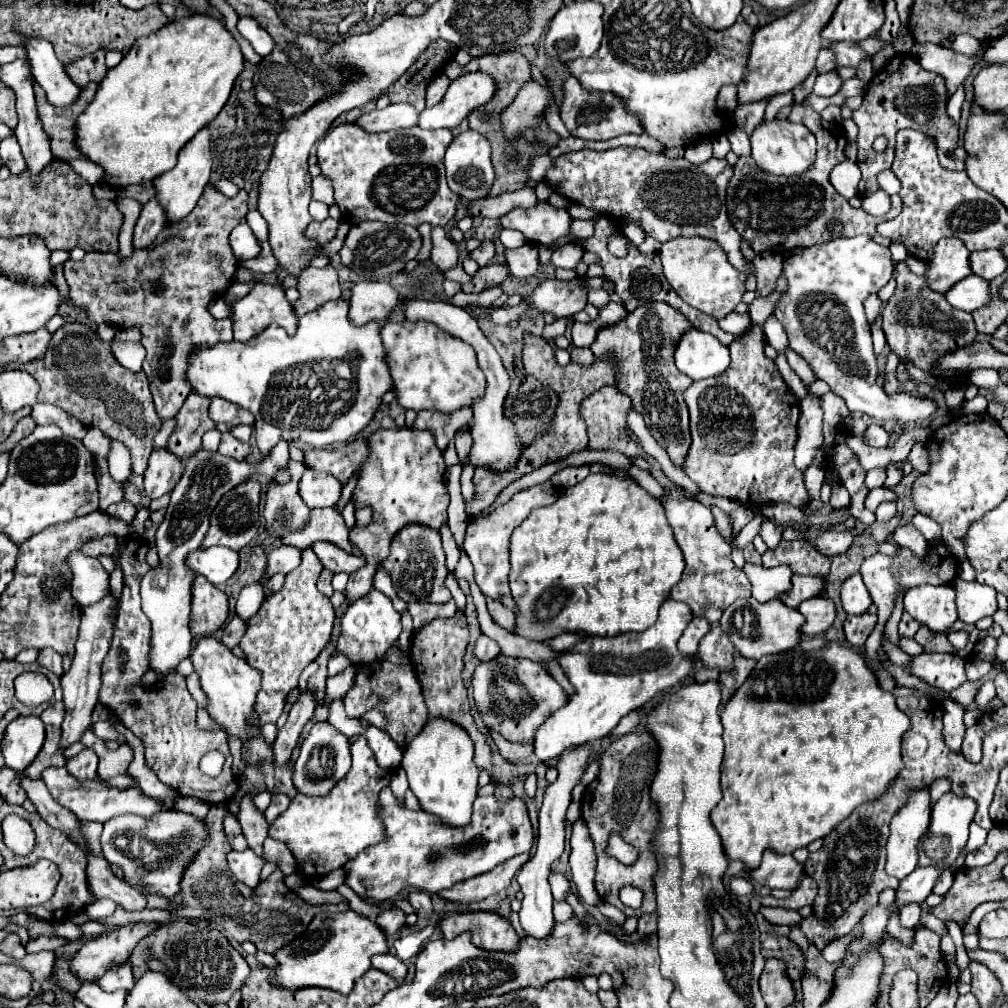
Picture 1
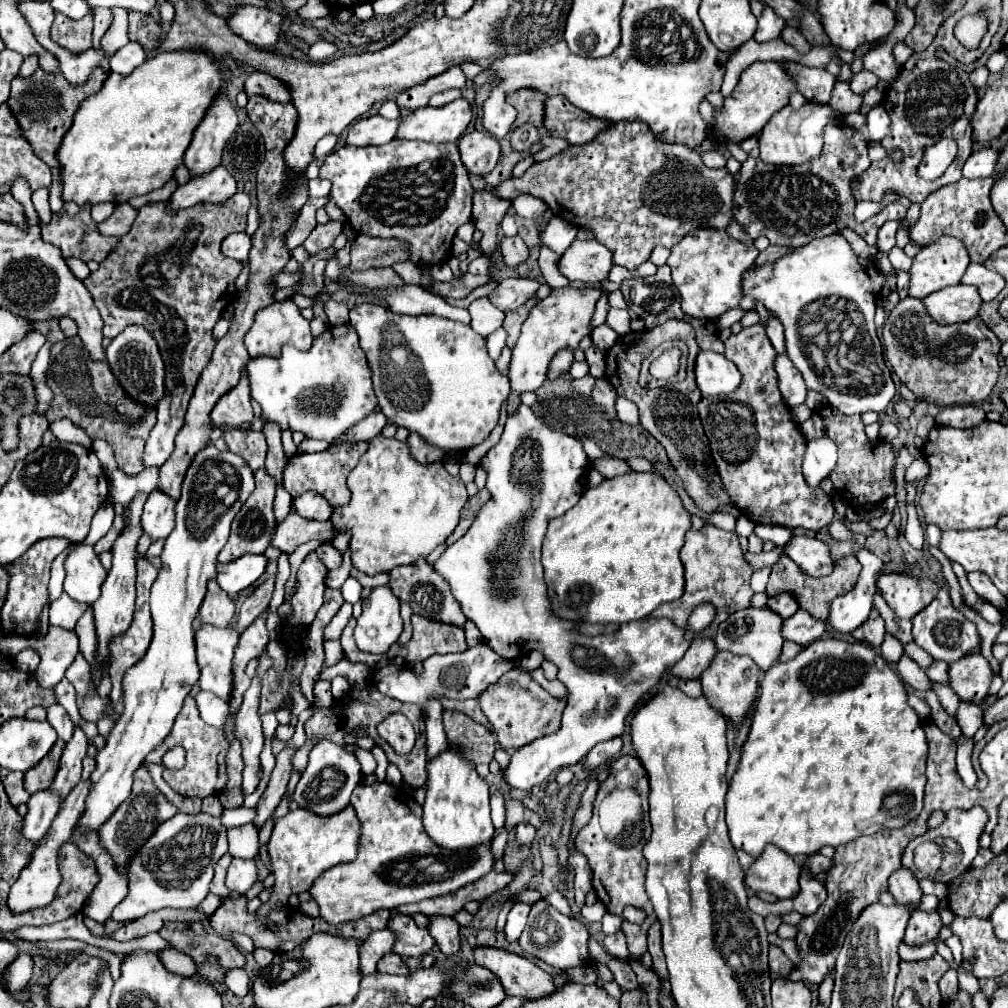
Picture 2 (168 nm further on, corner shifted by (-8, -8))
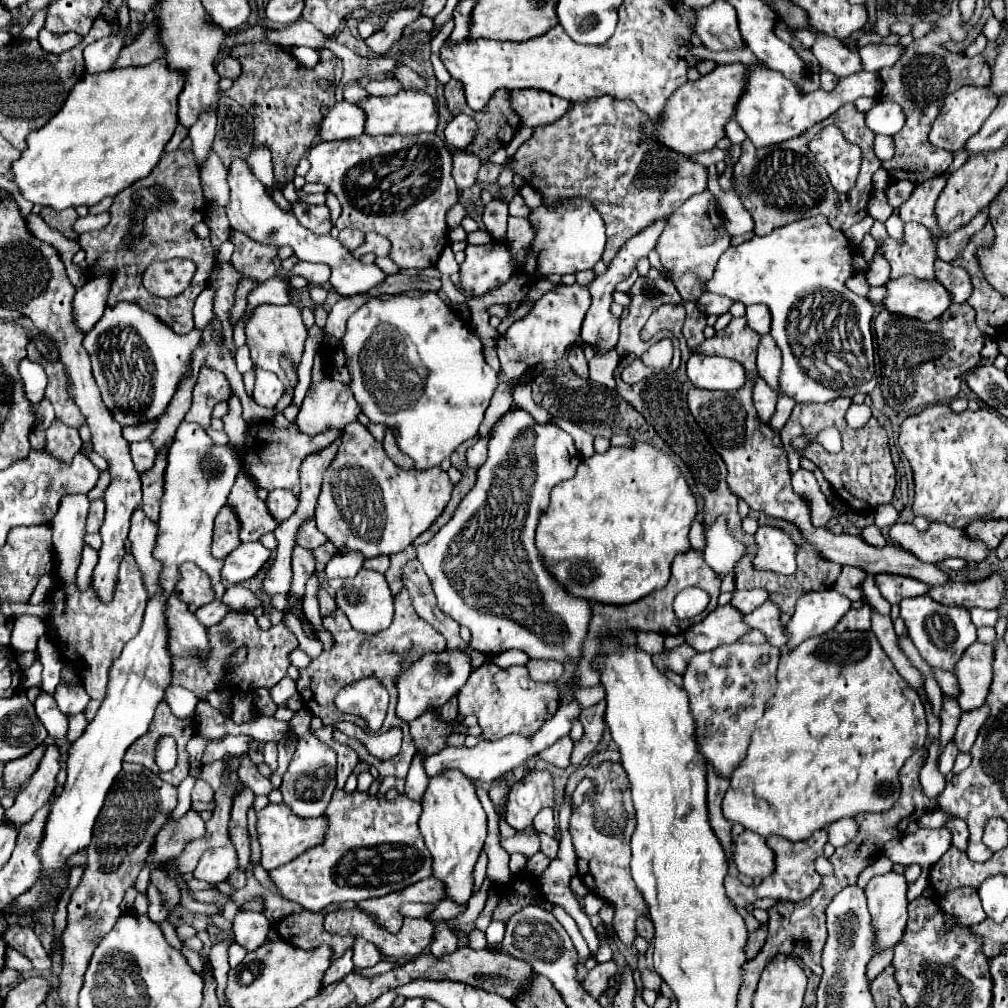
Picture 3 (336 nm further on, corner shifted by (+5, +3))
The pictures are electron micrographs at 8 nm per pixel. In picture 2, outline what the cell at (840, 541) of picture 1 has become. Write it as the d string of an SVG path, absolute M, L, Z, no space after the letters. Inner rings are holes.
M792 535L784 545L784 553L810 577L824 577L832 573L832 557L828 551L826 543L806 535Z

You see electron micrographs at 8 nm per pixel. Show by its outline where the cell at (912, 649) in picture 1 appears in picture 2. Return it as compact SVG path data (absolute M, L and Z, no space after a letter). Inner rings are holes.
M934 661L926 675L934 681L934 683L948 683L948 665L944 665L944 661Z

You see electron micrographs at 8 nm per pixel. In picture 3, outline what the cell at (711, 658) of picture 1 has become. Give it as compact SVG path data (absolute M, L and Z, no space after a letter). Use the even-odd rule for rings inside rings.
M723 644L711 652L695 654L683 674L683 688L689 694L691 714L697 720L699 750L721 776L731 776L747 752L751 730L763 716L765 702L775 694L779 656L781 650L771 644ZM747 658L749 664L745 664Z

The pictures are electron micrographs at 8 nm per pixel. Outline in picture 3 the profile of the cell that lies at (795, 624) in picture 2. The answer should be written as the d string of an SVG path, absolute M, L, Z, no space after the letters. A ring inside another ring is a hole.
M765 602L763 606L759 606L751 614L747 614L745 622L751 628L761 630L767 636L771 646L783 648L787 644L787 630L779 618L779 606L775 606L773 602Z

